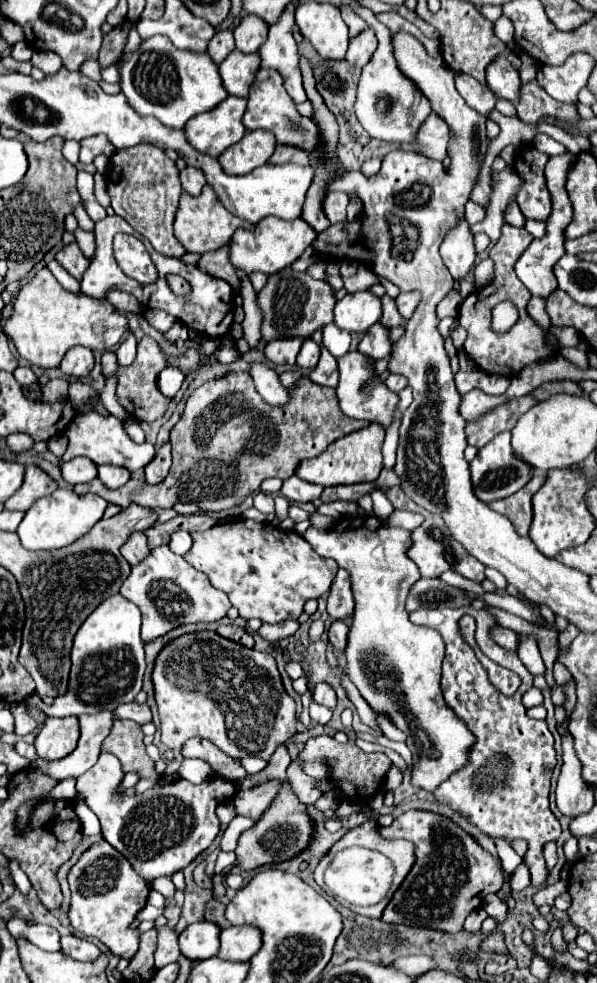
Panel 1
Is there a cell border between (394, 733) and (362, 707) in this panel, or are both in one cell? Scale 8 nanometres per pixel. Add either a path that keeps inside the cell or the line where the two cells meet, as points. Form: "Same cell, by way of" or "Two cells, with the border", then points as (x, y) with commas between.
Two cells, with the border (376, 712), (377, 725), (379, 725), (379, 729), (381, 729), (381, 733), (383, 734)

